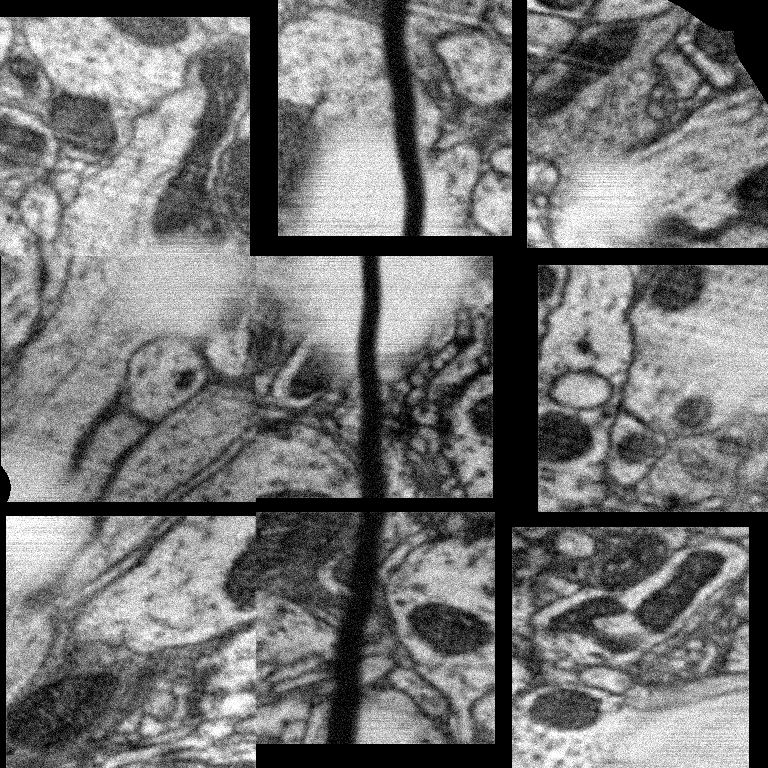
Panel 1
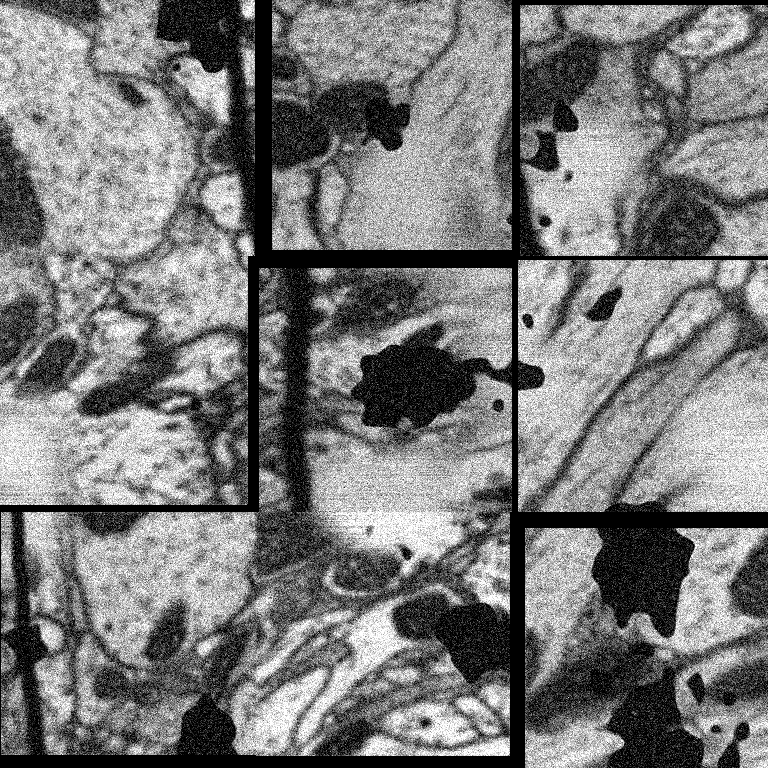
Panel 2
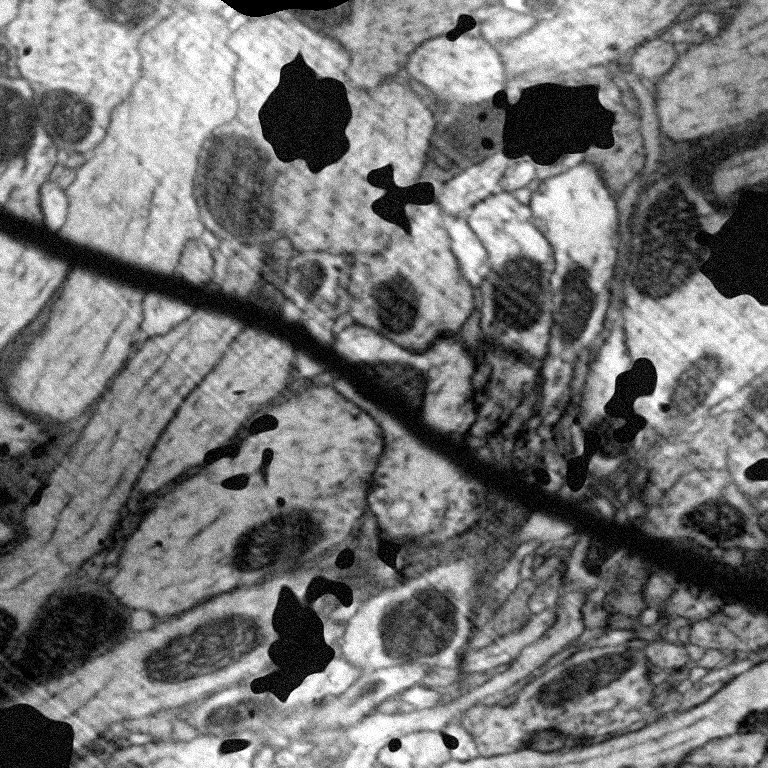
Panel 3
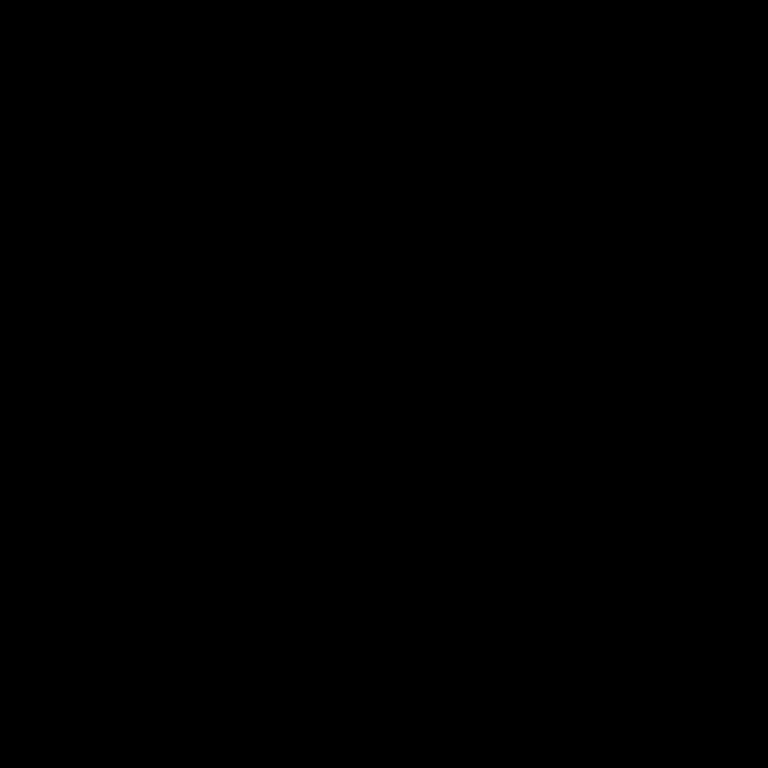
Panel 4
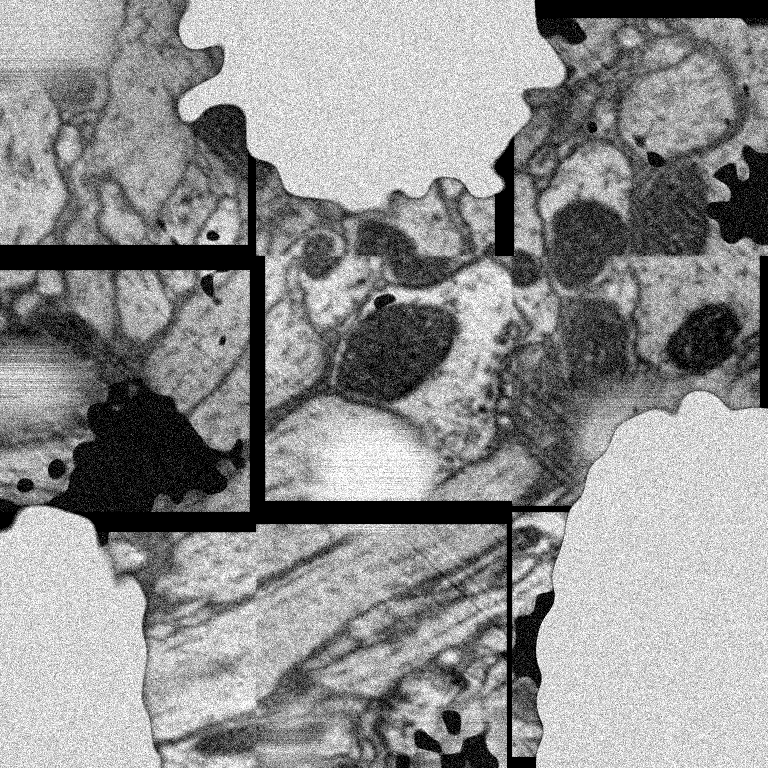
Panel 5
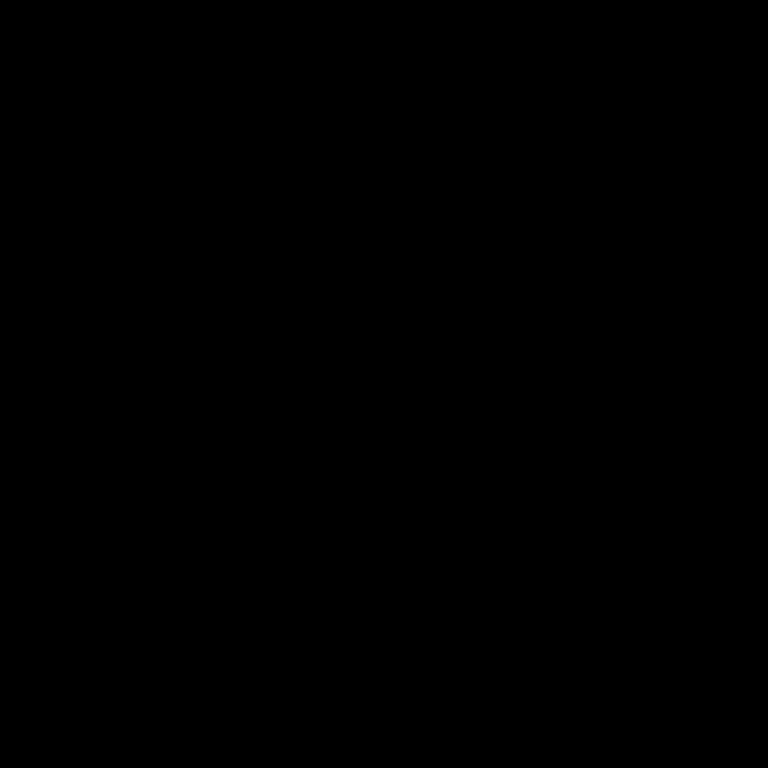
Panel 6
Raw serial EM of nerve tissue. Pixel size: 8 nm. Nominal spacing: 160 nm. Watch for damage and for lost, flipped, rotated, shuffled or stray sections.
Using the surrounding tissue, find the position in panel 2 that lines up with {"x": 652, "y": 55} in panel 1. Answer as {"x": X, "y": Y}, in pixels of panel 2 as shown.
{"x": 649, "y": 67}

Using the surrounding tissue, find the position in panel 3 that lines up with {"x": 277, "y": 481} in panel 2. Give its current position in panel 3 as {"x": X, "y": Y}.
{"x": 510, "y": 727}

